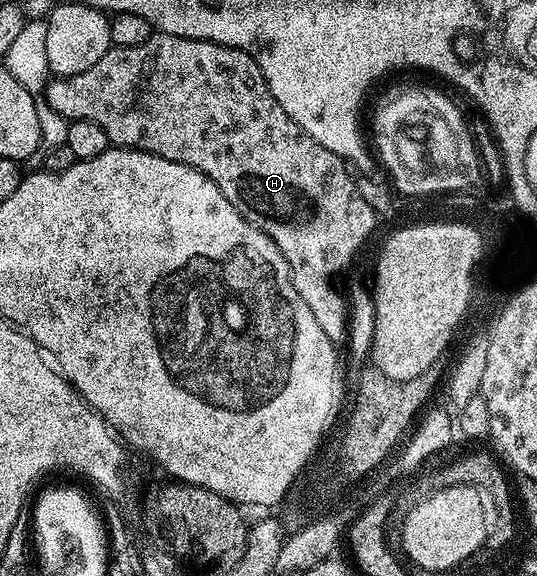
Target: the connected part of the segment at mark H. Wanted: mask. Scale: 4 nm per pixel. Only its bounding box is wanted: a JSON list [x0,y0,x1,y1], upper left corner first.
[45,32,377,344]

